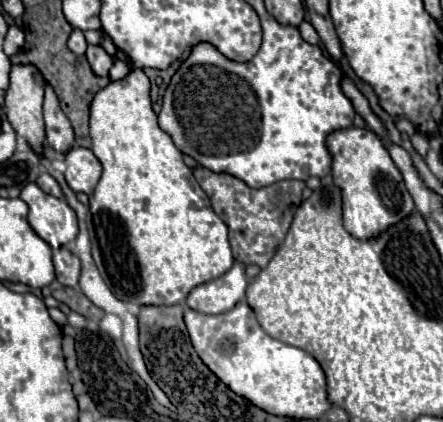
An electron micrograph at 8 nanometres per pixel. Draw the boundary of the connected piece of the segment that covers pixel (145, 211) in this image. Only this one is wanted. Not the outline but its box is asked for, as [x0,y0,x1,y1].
[89,50,233,306]

